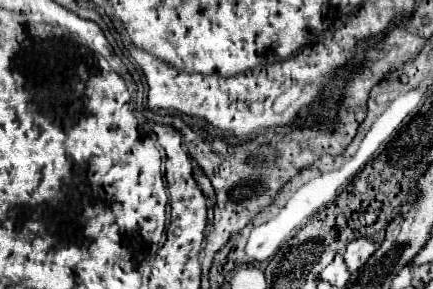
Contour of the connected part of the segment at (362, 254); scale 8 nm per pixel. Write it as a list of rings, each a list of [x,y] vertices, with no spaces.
[[[361,236],[361,238],[355,238],[347,244],[347,250],[345,250],[345,264],[349,268],[349,272],[355,272],[357,268],[361,268],[369,256],[375,252],[375,242],[373,238],[367,238],[367,236]]]

